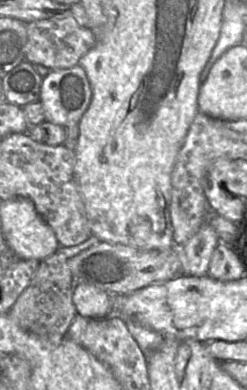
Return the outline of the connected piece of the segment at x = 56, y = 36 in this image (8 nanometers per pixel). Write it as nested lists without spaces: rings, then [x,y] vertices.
[[[72,18],[31,21],[26,23],[26,29],[25,61],[45,66],[49,70],[67,69],[78,65],[80,59],[96,45],[94,33],[89,28],[80,26]]]

